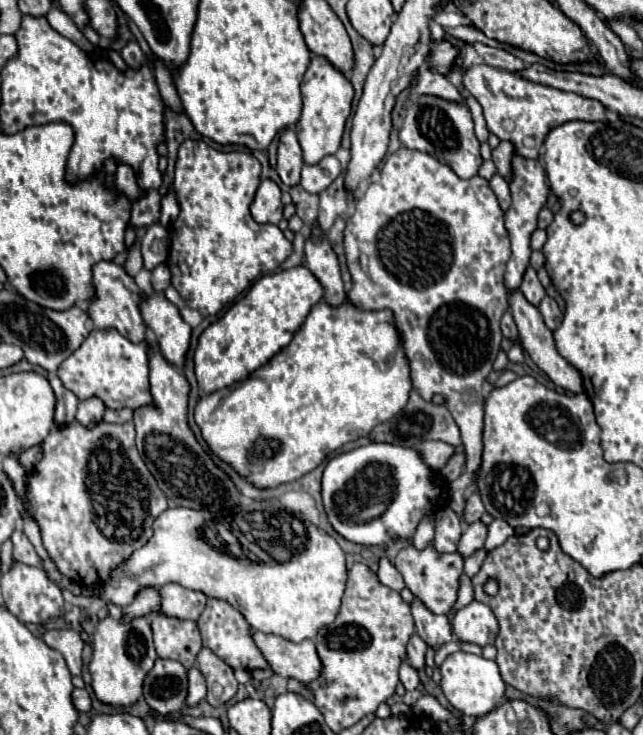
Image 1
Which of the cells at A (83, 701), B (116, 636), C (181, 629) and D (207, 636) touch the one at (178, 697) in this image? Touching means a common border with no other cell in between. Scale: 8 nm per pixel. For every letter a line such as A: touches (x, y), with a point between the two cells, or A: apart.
A: apart
B: touches (145, 677)
C: touches (175, 660)
D: apart

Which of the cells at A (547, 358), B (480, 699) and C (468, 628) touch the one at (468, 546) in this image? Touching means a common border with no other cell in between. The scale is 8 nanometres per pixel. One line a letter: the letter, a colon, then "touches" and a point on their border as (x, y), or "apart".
A: apart
B: apart
C: apart

